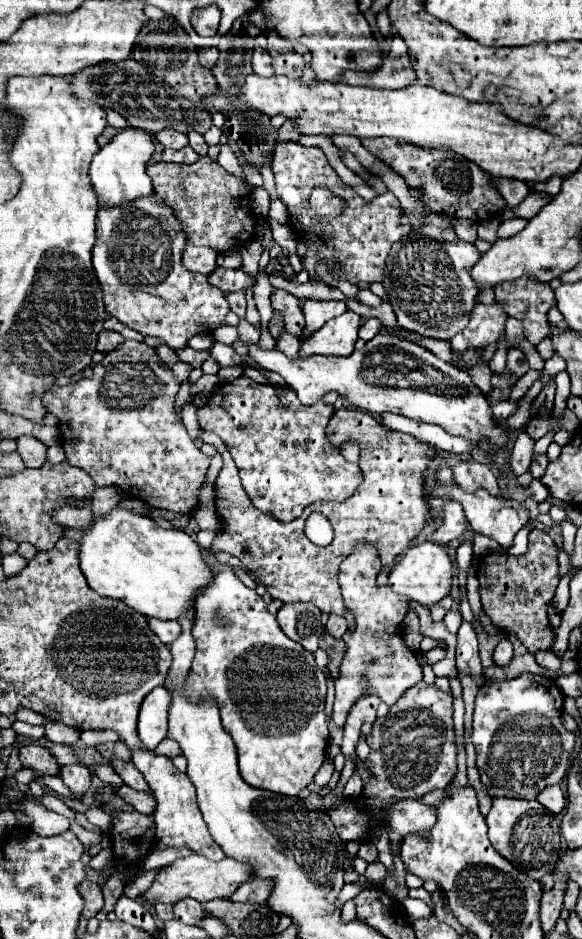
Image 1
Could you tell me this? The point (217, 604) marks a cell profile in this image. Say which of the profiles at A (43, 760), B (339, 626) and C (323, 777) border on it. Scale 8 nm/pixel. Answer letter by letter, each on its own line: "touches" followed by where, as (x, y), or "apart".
A: apart
B: apart
C: touches (318, 770)

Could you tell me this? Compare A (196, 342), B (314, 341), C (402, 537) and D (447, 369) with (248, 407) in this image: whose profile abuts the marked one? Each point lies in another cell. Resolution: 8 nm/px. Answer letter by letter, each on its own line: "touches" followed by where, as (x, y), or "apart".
A: apart
B: apart
C: touches (268, 513)
D: touches (299, 398)

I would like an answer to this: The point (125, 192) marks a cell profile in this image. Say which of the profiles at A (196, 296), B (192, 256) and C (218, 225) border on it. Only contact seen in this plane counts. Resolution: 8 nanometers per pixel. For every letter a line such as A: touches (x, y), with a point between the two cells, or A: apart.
A: touches (125, 203)
B: apart
C: touches (149, 177)

